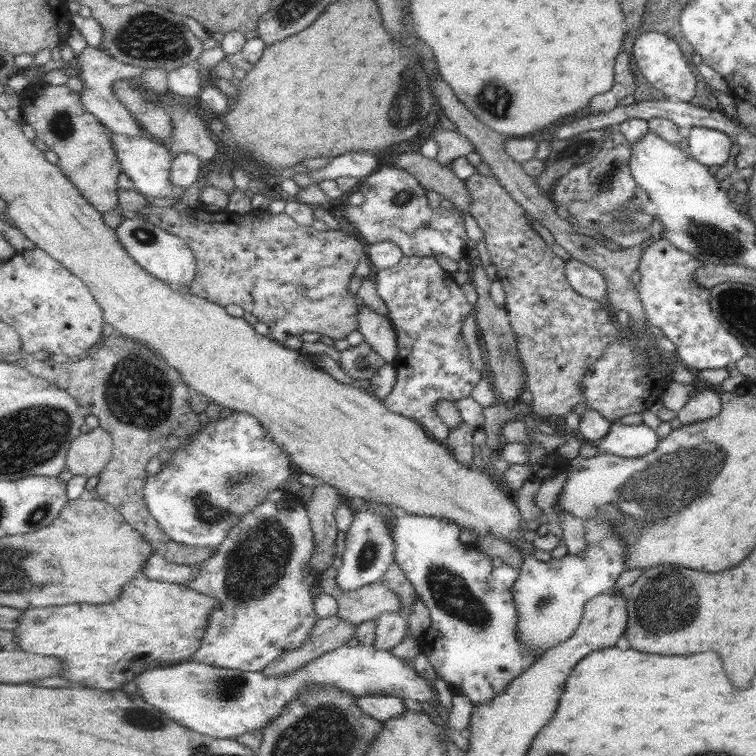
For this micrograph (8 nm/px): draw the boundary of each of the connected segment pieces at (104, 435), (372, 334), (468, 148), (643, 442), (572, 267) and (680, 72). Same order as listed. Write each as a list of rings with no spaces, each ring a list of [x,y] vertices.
[[[102,426],[87,429],[68,452],[67,466],[76,476],[100,476],[113,459],[115,442],[113,435]]]
[[[362,303],[359,312],[360,328],[368,341],[388,362],[393,363],[400,354],[399,336],[392,320],[370,305]]]
[[[438,126],[436,129],[432,128],[430,132],[439,146],[436,160],[440,164],[444,164],[444,166],[453,163],[456,159],[466,158],[470,153],[476,152],[476,147],[472,145],[469,138],[466,138],[466,135],[457,129],[448,130],[444,126]]]
[[[616,421],[604,438],[589,443],[616,456],[636,458],[654,451],[659,440],[656,431],[644,423],[627,425]]]
[[[570,259],[565,266],[565,277],[570,286],[582,296],[599,300],[607,294],[605,278],[584,262]]]
[[[650,31],[638,37],[632,45],[632,56],[634,62],[638,66],[638,70],[642,72],[642,76],[647,82],[656,89],[662,92],[670,100],[680,100],[690,103],[695,95],[696,78],[694,73],[688,66],[686,57],[680,51],[679,44],[668,38],[665,34]]]

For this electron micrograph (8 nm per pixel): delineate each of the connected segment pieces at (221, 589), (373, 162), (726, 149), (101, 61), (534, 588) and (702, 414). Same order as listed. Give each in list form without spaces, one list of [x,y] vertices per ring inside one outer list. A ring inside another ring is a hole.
[[[260,505],[233,528],[225,543],[219,546],[217,554],[199,566],[201,572],[197,578],[186,584],[206,596],[218,598],[220,602],[210,615],[210,627],[204,643],[192,661],[226,669],[264,672],[285,652],[304,646],[315,631],[319,617],[312,587],[322,580],[322,576],[311,568],[316,550],[312,519],[308,518],[308,512],[304,512],[306,518],[294,518],[294,510],[264,510],[264,505]]]
[[[351,151],[333,158],[326,167],[309,174],[296,174],[294,180],[302,187],[324,182],[324,180],[338,180],[344,176],[353,176],[364,180],[380,168],[380,160],[377,156],[367,152]]]
[[[694,127],[687,131],[688,154],[701,164],[722,166],[730,158],[733,146],[725,133],[706,127]]]
[[[89,46],[78,57],[79,64],[81,65],[81,80],[85,84],[85,90],[82,93],[82,100],[84,106],[94,112],[96,117],[100,118],[100,121],[104,121],[110,129],[116,134],[124,134],[130,136],[130,138],[144,137],[145,132],[142,129],[142,125],[138,123],[138,119],[134,117],[132,112],[115,93],[115,82],[120,79],[127,79],[134,77],[138,79],[142,77],[147,71],[145,68],[137,67],[131,64],[126,64],[113,56],[110,56],[107,51]]]
[[[584,520],[587,551],[585,554],[567,554],[550,561],[539,561],[526,555],[521,564],[512,591],[518,608],[518,636],[529,652],[544,652],[568,640],[582,621],[583,607],[589,599],[612,590],[616,579],[626,570],[624,559],[627,544],[615,532],[609,520]]]
[[[700,385],[694,398],[677,412],[677,417],[683,424],[690,424],[714,418],[721,411],[720,390],[709,385]]]

